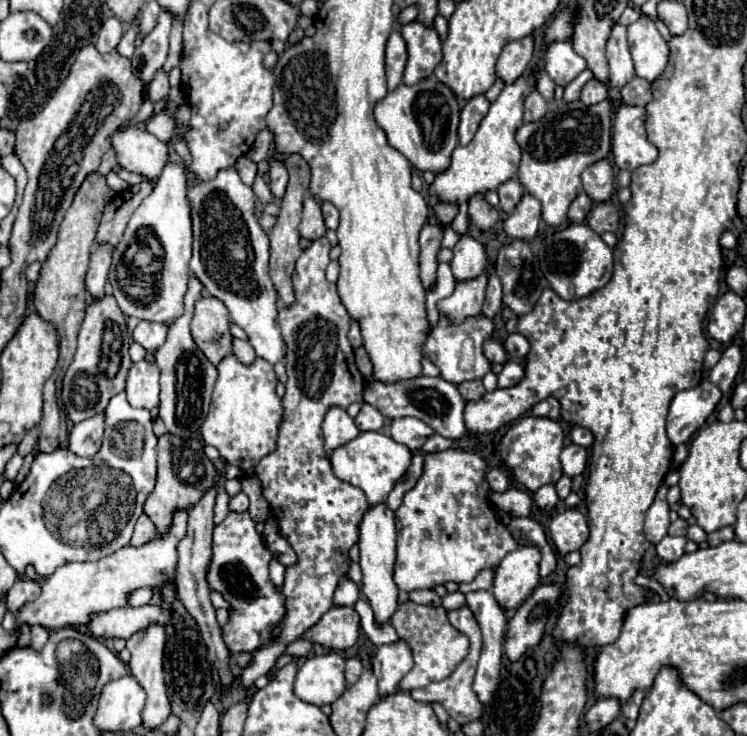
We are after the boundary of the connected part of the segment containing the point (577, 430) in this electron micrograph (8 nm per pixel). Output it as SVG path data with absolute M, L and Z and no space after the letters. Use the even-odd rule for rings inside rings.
M571 426L571 440L573 440L573 444L579 444L579 446L585 446L585 448L591 448L593 442L595 442L595 436L593 436L593 432L587 430L587 428Z

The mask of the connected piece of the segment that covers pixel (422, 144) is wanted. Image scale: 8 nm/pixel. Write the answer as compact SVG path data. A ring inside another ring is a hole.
M429 76L429 78L419 80L413 86L399 84L393 92L387 92L387 96L375 104L375 120L377 120L379 128L383 128L383 132L387 134L387 142L391 144L391 148L399 150L417 170L421 170L421 172L431 170L431 172L437 174L437 172L441 172L449 166L451 152L453 152L453 148L457 146L457 140L459 140L459 136L457 136L459 104L455 100L455 94L443 82L439 82L437 78Z

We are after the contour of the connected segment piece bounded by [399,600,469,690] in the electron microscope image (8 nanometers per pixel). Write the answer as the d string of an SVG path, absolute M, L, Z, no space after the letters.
M407 600L407 602L403 602L403 614L409 614L409 624L425 624L425 630L419 628L419 630L409 632L409 646L413 648L413 662L415 664L407 672L407 676L403 676L403 680L399 682L399 688L401 690L415 690L415 688L427 686L429 682L447 678L455 670L455 666L467 656L467 650L469 650L467 636L457 632L449 624L447 612L443 606L437 606L437 608L435 606L421 606L421 604Z

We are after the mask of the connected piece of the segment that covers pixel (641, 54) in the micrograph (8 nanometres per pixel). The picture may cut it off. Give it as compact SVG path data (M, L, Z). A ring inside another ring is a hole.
M641 16L629 26L629 50L639 78L653 82L665 70L669 48L651 18Z

